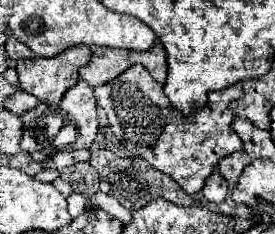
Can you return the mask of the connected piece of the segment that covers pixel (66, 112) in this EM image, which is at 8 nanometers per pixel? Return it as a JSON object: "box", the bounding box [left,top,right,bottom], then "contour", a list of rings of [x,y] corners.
{"box":[19,80,97,156],"contour":[[[79,80],[73,88],[69,88],[61,102],[57,106],[51,104],[39,104],[33,110],[27,110],[25,114],[21,114],[21,122],[23,122],[23,138],[19,142],[21,150],[25,152],[45,152],[49,156],[57,154],[57,152],[73,152],[73,150],[81,150],[81,148],[89,148],[95,140],[95,132],[97,132],[97,114],[95,114],[95,96],[93,96],[93,88],[89,84],[85,84],[83,80]]]}

